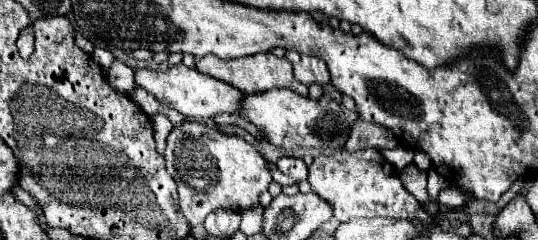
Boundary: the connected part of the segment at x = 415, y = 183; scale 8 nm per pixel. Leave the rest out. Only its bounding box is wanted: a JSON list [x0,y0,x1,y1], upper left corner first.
[399,164,429,202]

